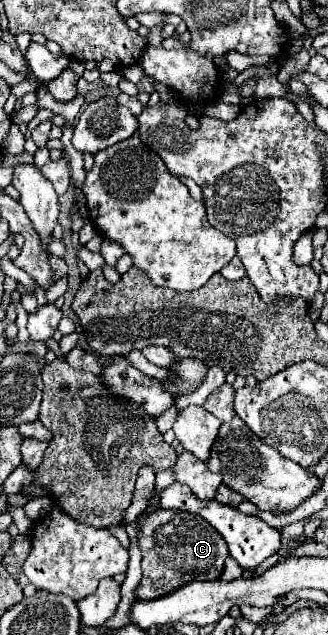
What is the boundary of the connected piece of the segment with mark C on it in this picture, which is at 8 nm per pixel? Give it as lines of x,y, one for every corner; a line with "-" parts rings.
155,510
153,514
145,516
139,532
139,548
145,560
145,590
137,590
139,600
161,598
185,582
219,580
229,556
225,540
221,534
217,534
217,530
213,530
213,526
209,526
209,522
181,510

